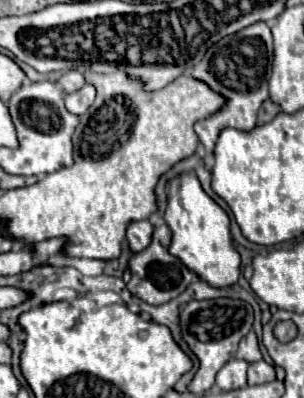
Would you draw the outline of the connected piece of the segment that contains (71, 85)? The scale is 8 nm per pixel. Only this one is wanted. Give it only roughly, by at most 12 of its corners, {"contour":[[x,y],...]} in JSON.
{"contour":[[78,70],[62,74],[58,82],[70,92],[84,84]]}

